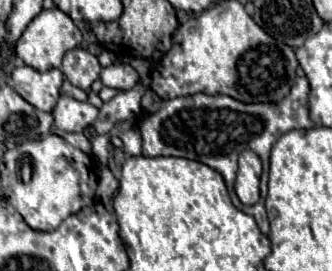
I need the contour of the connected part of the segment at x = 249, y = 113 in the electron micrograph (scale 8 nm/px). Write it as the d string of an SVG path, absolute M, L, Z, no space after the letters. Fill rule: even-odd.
M296 78L290 96L284 98L276 106L272 106L272 104L242 104L230 96L206 96L206 94L164 100L158 112L142 114L138 118L138 130L142 136L142 156L146 156L146 158L182 156L182 158L196 160L196 162L202 162L202 164L218 170L226 180L226 186L228 186L234 206L244 210L246 214L252 214L256 218L260 230L264 234L268 234L268 218L266 218L266 210L264 210L264 198L266 198L270 148L288 130L314 126L314 122L310 120L308 94L310 94L308 80ZM248 148L254 150L264 164L264 174L260 180L260 200L256 202L256 206L244 206L234 192L234 180L236 180L236 172L238 172L238 156L240 156L240 152L244 152Z

